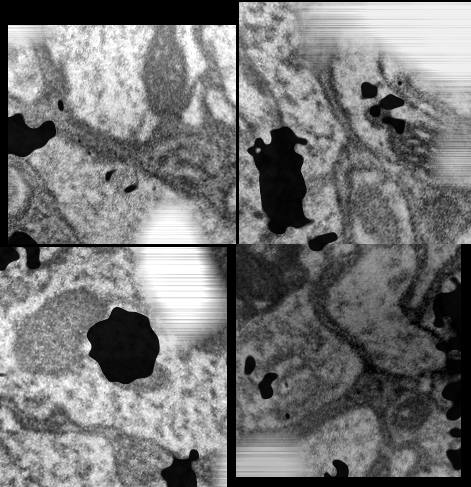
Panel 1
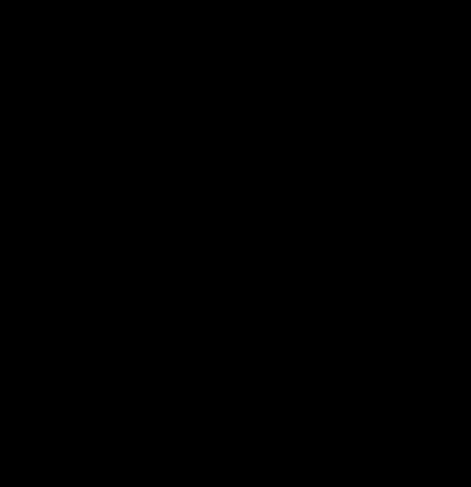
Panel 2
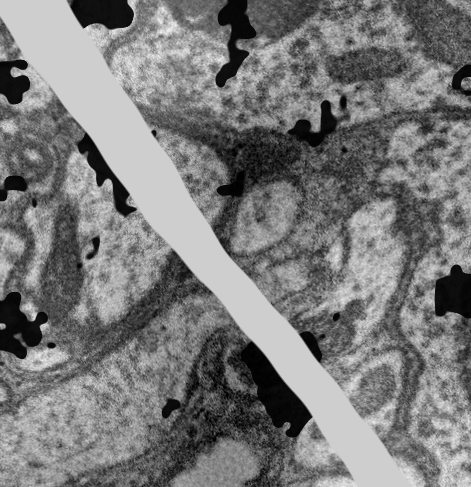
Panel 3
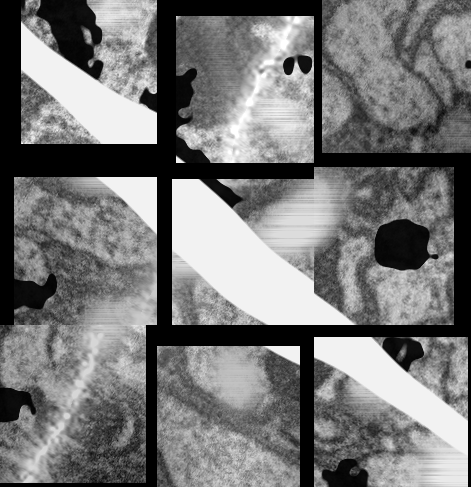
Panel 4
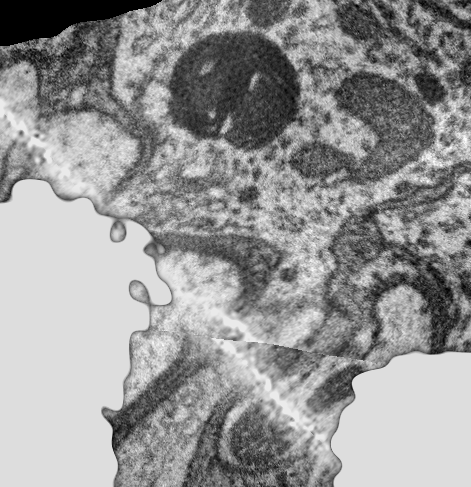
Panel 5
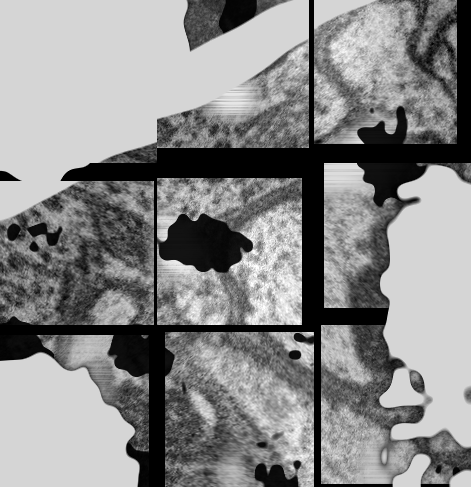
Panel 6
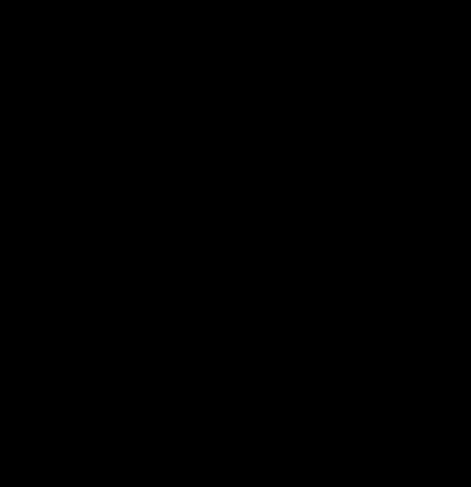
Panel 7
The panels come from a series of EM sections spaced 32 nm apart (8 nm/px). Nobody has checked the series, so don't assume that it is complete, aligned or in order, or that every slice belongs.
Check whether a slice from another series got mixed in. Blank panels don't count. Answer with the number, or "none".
none

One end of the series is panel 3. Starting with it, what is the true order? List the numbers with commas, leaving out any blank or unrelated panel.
3, 4, 1, 6, 5

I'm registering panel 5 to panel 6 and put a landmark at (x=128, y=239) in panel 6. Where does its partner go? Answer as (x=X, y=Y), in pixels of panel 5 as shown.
(x=364, y=240)

